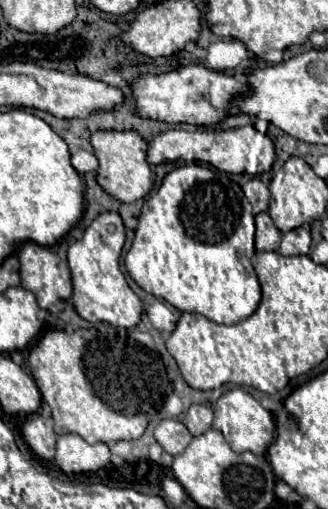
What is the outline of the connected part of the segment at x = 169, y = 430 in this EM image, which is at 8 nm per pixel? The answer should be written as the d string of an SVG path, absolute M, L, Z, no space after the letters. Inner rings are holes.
M164 419L156 427L154 437L162 445L162 449L168 451L170 455L180 455L188 447L188 443L192 441L192 435L188 433L186 425L176 419Z

